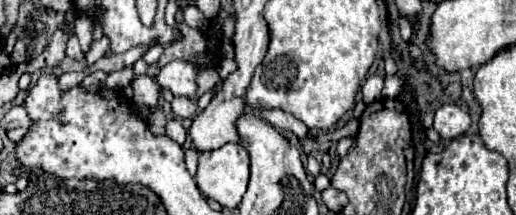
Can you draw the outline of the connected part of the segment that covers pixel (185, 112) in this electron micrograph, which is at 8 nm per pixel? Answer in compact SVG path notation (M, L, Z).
M174 98L170 102L170 106L172 106L172 114L176 118L190 118L194 114L194 110L196 110L196 102L182 100L182 98Z

